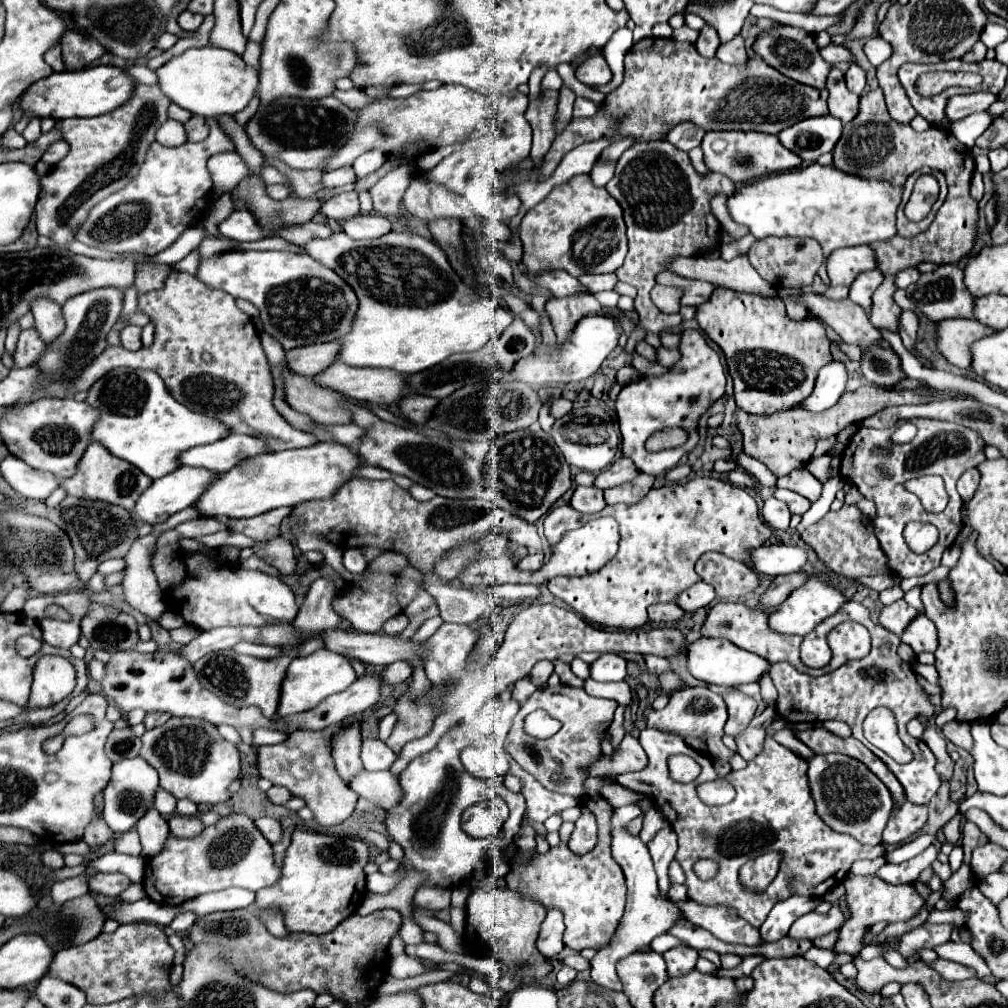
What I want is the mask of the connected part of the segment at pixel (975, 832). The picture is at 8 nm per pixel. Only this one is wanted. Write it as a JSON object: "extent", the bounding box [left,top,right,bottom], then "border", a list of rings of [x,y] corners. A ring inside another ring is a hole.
{"extent":[962,821,988,865],"border":[[[966,821],[962,827],[962,849],[964,849],[964,865],[970,865],[972,859],[972,849],[976,849],[978,845],[988,843],[988,837],[972,823]]]}

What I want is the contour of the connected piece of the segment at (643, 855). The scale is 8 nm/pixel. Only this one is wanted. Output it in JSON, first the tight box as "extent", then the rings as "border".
{"extent":[590,805,684,991],"border":[[[624,805],[624,807],[612,809],[612,857],[622,867],[622,871],[626,875],[628,903],[626,903],[626,911],[616,927],[616,933],[612,935],[608,945],[604,945],[604,949],[600,949],[594,955],[590,965],[592,965],[592,981],[604,989],[614,989],[614,991],[622,991],[622,985],[614,971],[616,961],[620,961],[626,955],[646,949],[654,937],[668,933],[672,929],[672,925],[676,925],[676,921],[684,921],[684,913],[680,913],[680,909],[672,901],[668,901],[660,895],[660,887],[658,887],[658,879],[656,879],[656,873],[652,867],[648,847],[640,841],[638,835],[632,835],[628,831],[628,823],[634,817],[638,817],[640,813],[642,811],[636,805]]]}

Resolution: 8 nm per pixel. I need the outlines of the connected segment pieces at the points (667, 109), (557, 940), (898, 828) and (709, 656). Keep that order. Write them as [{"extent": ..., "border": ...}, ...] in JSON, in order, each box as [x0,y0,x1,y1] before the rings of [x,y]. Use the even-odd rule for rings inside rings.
[{"extent":[538,37,828,179],"border":[[[646,37],[632,45],[624,59],[626,73],[624,83],[606,97],[604,105],[592,117],[574,117],[572,123],[566,127],[564,133],[556,135],[548,155],[544,157],[544,165],[538,169],[538,177],[546,179],[560,163],[560,159],[578,147],[580,143],[598,141],[598,139],[612,139],[620,141],[632,137],[636,143],[640,141],[662,141],[670,129],[674,129],[680,121],[692,121],[700,125],[704,131],[762,131],[778,135],[782,129],[802,121],[804,117],[826,115],[826,99],[828,91],[814,89],[784,77],[780,71],[772,69],[764,63],[762,57],[748,59],[748,65],[726,65],[716,57],[702,57],[692,43],[680,43],[676,39],[660,39],[660,37]]]},{"extent":[536,909,564,959],"border":[[[550,909],[542,927],[540,927],[540,935],[536,941],[536,947],[540,949],[540,953],[544,953],[544,957],[552,959],[564,949],[562,933],[564,933],[562,913],[558,909]]]},{"extent":[882,799,928,843],"border":[[[908,799],[892,809],[892,817],[882,833],[886,843],[902,843],[918,833],[928,821],[928,805],[912,805]]]},{"extent":[686,637,768,687],"border":[[[700,637],[698,641],[690,643],[688,653],[686,653],[686,661],[688,661],[688,673],[692,677],[696,677],[698,681],[726,685],[726,687],[738,687],[744,683],[758,681],[760,675],[768,671],[768,661],[764,661],[762,657],[758,657],[754,653],[748,653],[748,651],[736,647],[734,643],[728,643],[728,639]]]}]

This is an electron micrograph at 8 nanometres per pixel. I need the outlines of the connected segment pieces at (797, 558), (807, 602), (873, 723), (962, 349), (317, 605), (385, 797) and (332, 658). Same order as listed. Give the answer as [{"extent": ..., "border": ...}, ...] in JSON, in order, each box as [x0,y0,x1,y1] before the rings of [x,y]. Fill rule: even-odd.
[{"extent":[752,545,806,577],"border":[[[762,545],[752,551],[752,569],[762,575],[776,577],[780,573],[794,573],[806,563],[806,553],[790,545]]]},{"extent":[768,579,844,635],"border":[[[810,579],[808,583],[800,585],[800,589],[794,589],[788,599],[776,607],[776,611],[772,611],[772,617],[768,617],[768,625],[772,625],[774,633],[784,633],[784,635],[806,635],[810,633],[820,621],[824,621],[826,617],[834,615],[840,605],[844,603],[844,595],[838,593],[836,589],[832,589],[830,585],[818,581],[818,579]]]},{"extent":[864,707,912,763],"border":[[[884,707],[874,709],[866,717],[864,737],[898,763],[912,761],[912,751],[900,741],[898,733],[896,733],[896,719],[888,709],[884,709]]]},{"extent":[936,317,994,369],"border":[[[964,317],[944,319],[936,323],[936,349],[948,363],[960,369],[968,369],[970,367],[970,361],[968,361],[970,343],[990,333],[994,331],[990,327],[984,327],[976,319],[964,319]]]},{"extent":[294,577,342,633],"border":[[[318,577],[310,589],[308,595],[302,601],[302,607],[298,611],[298,617],[294,619],[294,627],[306,633],[318,633],[324,629],[338,627],[342,617],[334,613],[332,599],[336,597],[336,583],[328,577]]]},{"extent":[350,769,400,809],"border":[[[364,769],[350,781],[350,787],[364,799],[376,803],[382,809],[392,809],[400,799],[398,779],[392,777],[390,771],[368,771]]]},{"extent":[278,649,356,715],"border":[[[318,649],[316,653],[308,657],[296,657],[286,673],[286,679],[282,681],[280,691],[280,703],[278,703],[278,715],[292,715],[300,711],[308,711],[316,707],[322,699],[326,699],[332,693],[340,693],[348,689],[356,681],[356,671],[350,667],[350,661],[334,651]]]}]

